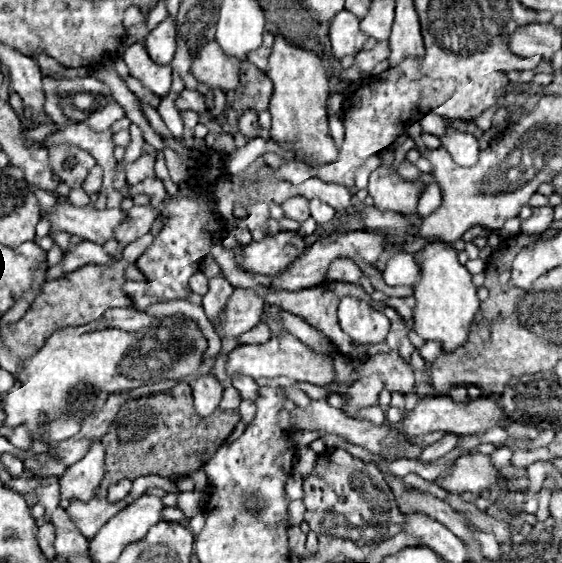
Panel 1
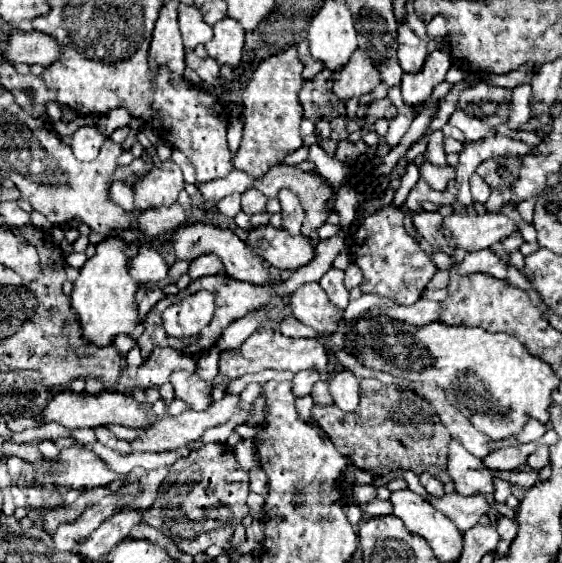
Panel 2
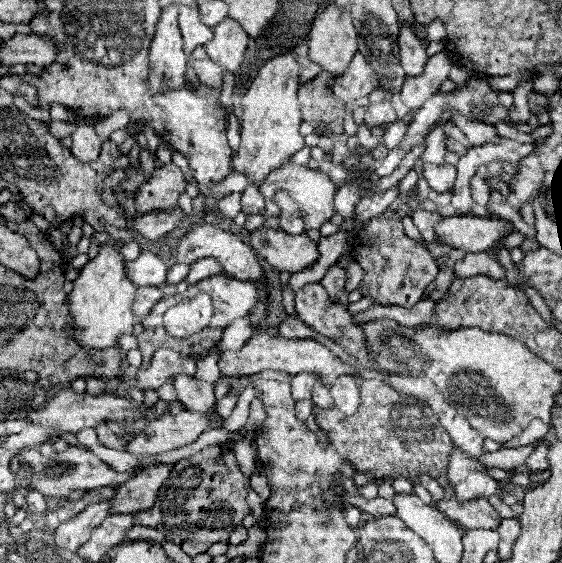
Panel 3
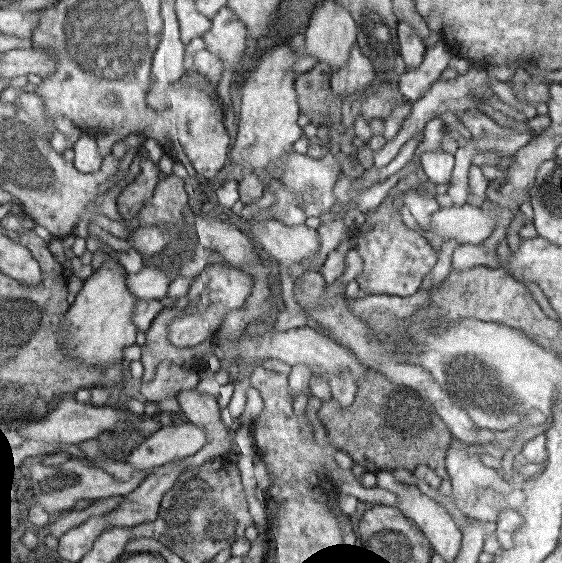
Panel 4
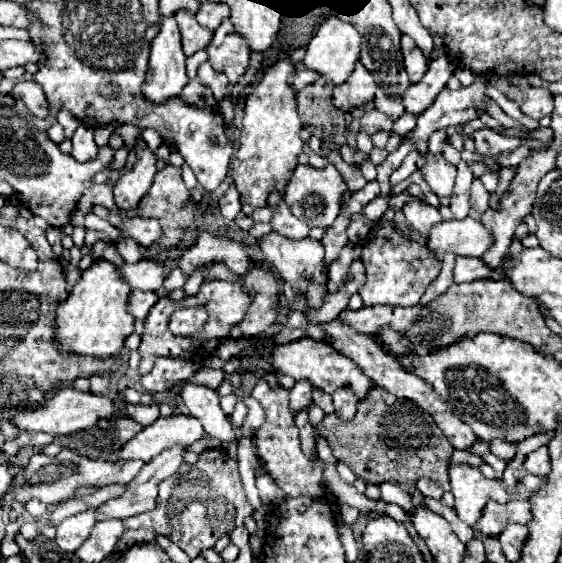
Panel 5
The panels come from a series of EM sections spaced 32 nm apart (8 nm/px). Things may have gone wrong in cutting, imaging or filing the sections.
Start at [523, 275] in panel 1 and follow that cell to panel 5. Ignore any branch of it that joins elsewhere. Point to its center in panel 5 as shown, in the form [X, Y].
[11, 246]

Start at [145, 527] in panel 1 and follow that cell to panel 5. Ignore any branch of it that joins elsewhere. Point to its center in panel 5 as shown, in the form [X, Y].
[449, 553]

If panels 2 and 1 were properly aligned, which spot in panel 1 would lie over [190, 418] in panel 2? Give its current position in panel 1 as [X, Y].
[361, 425]

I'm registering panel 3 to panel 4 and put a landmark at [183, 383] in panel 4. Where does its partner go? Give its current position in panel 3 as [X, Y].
[181, 372]

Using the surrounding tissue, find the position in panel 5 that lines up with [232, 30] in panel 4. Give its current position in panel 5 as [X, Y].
[234, 41]

